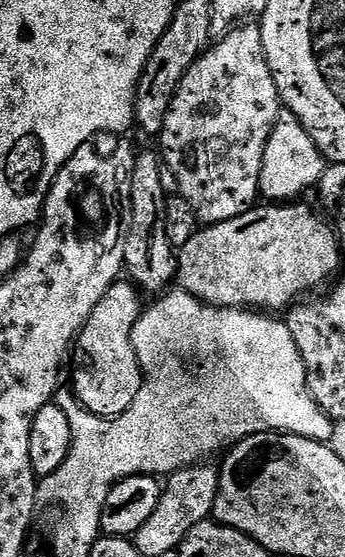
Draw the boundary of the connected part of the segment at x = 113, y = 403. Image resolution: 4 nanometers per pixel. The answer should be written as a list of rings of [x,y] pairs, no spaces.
[[[119,281],[114,283],[100,297],[100,305],[92,309],[92,317],[82,327],[76,340],[76,359],[78,355],[78,372],[74,375],[74,391],[77,402],[81,403],[86,410],[96,413],[105,419],[114,419],[132,406],[142,388],[142,366],[138,360],[138,354],[134,348],[134,326],[142,316],[144,310],[143,296],[139,288],[130,281]]]

